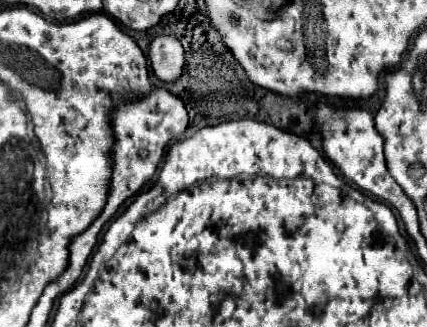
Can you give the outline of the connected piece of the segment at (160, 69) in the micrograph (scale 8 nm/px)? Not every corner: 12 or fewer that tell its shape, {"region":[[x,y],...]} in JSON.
{"region":[[173,36],[151,42],[151,68],[175,82],[185,68],[185,50]]}

